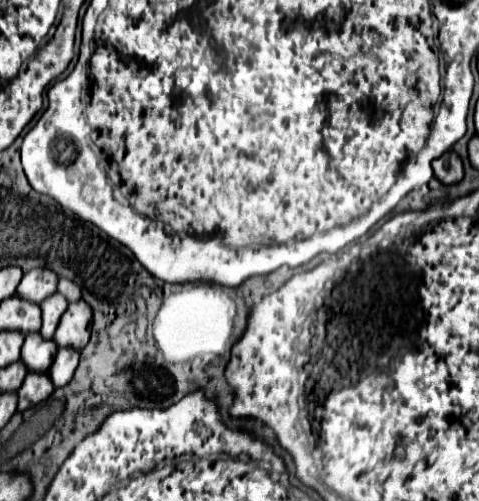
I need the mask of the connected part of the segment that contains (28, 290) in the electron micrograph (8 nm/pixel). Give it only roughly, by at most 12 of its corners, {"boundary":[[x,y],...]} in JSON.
{"boundary":[[49,268],[23,274],[17,294],[41,304],[57,292],[57,274]]}

